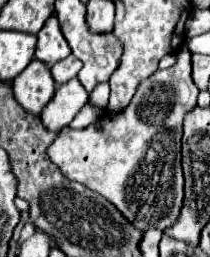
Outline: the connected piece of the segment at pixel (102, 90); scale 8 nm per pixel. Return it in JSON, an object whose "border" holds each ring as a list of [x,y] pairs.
{"border":[[[108,82],[98,84],[94,90],[89,94],[88,101],[92,102],[98,108],[104,109],[109,100],[110,86]]]}

